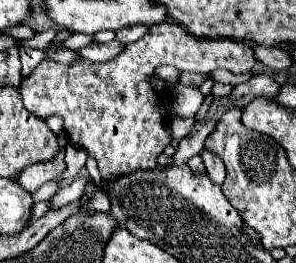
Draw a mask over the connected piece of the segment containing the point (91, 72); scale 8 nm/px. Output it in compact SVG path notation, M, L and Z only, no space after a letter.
M159 23L153 25L139 41L125 45L125 49L117 55L117 61L93 63L89 59L79 59L73 65L41 61L31 77L21 83L19 91L25 107L33 115L41 119L47 119L49 115L59 115L63 119L69 143L83 147L87 155L97 161L103 177L131 173L135 169L155 169L157 157L171 143L171 133L169 129L165 129L169 121L167 101L163 101L163 95L151 85L151 77L155 75L155 67L159 65L173 65L179 71L195 73L211 73L219 67L229 69L231 73L247 73L255 65L255 55L247 43L237 43L233 39L197 39L177 23Z

